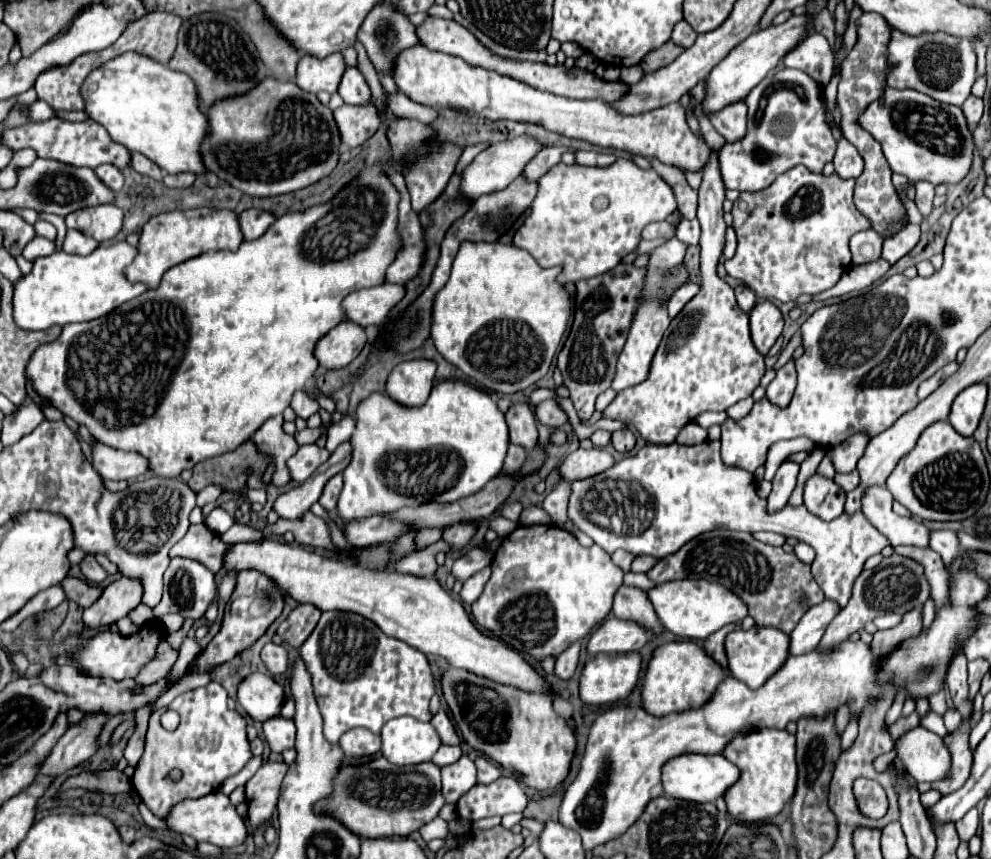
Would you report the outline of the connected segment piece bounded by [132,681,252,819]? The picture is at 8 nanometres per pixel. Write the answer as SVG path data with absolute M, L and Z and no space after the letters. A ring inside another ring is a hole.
M212 681L210 685L206 685L206 687L198 687L198 689L192 689L192 691L186 691L186 693L182 693L182 695L178 695L166 709L158 709L158 711L154 711L152 715L150 715L150 723L148 723L148 733L146 733L146 751L144 751L144 755L142 755L142 759L138 761L138 765L136 765L136 771L134 771L134 777L132 777L132 785L134 785L134 789L136 789L136 793L140 795L140 799L148 805L148 809L156 815L156 817L164 817L166 813L168 813L168 809L174 805L174 803L178 803L178 801L182 801L182 799L198 799L198 797L204 797L204 795L208 795L208 793L214 793L214 791L218 791L220 789L220 785L228 779L228 777L232 777L232 775L236 775L246 763L248 763L248 759L252 757L252 753L250 753L250 745L248 745L248 737L246 737L246 719L238 713L238 711L234 711L234 709L228 709L228 695L226 695L226 689L220 685L220 683L216 683L216 681ZM166 709L170 709L170 711L176 711L178 715L180 715L180 725L174 729L174 731L168 731L168 729L164 729L162 725L160 725L160 717L164 715L164 711ZM172 769L180 769L182 771L182 779L178 781L178 783L172 783L170 781L170 777L168 777L168 773L172 771Z

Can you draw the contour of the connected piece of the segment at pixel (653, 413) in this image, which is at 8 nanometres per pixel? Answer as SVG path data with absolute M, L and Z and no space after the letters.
M716 151L702 171L698 195L698 221L702 225L700 291L672 319L652 359L648 377L640 385L620 391L602 413L602 417L634 425L648 443L674 443L680 429L700 413L726 411L740 399L750 397L766 371L764 355L754 349L750 339L748 315L738 309L734 289L716 271L726 235L726 223L722 219L724 185L720 181Z

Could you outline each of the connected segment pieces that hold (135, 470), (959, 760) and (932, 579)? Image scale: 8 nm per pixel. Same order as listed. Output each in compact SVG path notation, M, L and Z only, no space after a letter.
M92 439L92 465L102 475L102 479L136 479L146 473L148 463L144 457L138 457L138 453L126 453L112 449L98 439Z
M970 717L962 719L958 729L944 737L944 745L950 751L952 773L948 773L948 777L944 781L934 781L932 783L932 789L938 789L942 795L948 795L948 793L960 789L970 775L972 751L970 751L968 737L970 737Z
M898 547L894 551L902 557L914 559L920 565L924 565L924 575L928 577L928 585L930 585L930 599L934 601L936 613L942 607L948 607L950 605L950 601L948 601L948 573L942 563L942 557L936 551L932 551L930 547Z

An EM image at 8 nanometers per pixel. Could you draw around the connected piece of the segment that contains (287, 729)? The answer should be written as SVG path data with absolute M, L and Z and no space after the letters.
M282 715L270 717L268 721L262 723L266 729L266 741L270 745L272 751L282 753L284 749L294 747L294 735L296 735L296 727L292 719L286 719Z

